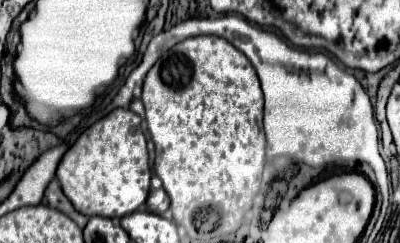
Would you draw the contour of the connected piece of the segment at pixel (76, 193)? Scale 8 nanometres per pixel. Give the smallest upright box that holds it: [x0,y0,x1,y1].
[58,108,150,218]

